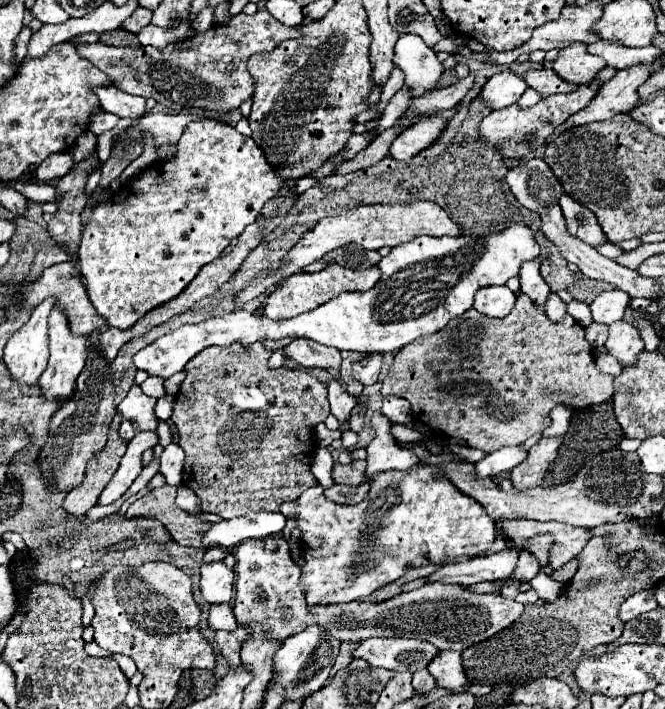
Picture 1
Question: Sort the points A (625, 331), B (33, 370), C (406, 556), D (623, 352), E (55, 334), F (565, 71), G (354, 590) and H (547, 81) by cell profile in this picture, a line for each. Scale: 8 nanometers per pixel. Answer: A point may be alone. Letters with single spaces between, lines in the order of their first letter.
A D
B
C G
E
F
H

